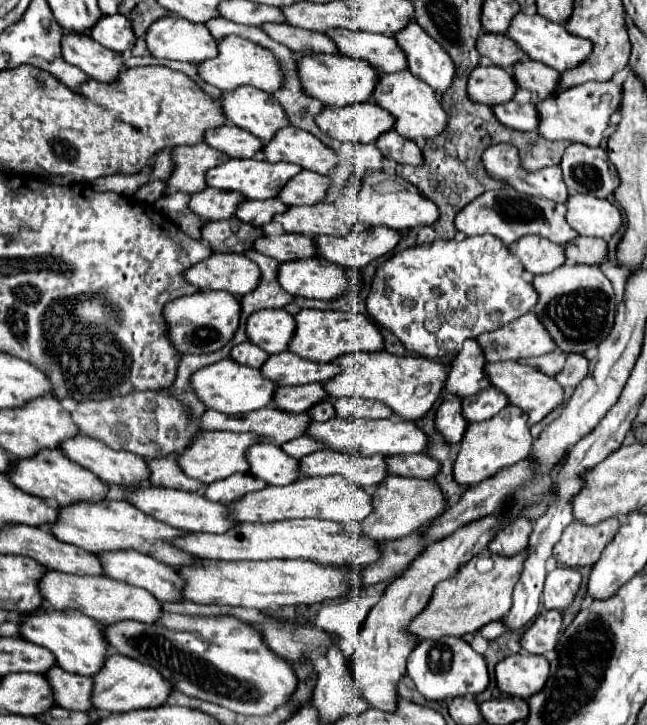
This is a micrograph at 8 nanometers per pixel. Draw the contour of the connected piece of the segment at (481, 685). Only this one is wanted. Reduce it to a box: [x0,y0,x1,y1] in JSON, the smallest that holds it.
[408,636,490,700]

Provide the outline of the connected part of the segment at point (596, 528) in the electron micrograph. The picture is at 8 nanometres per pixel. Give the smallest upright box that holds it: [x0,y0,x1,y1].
[554,518,618,568]

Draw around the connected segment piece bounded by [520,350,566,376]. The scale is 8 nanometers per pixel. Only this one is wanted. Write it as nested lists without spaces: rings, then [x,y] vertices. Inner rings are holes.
[[[554,350],[550,354],[544,354],[544,356],[538,356],[538,358],[522,358],[520,362],[528,364],[528,366],[536,366],[540,372],[544,374],[552,374],[556,376],[562,368],[564,368],[564,362],[566,362],[566,354],[560,352],[560,350]]]

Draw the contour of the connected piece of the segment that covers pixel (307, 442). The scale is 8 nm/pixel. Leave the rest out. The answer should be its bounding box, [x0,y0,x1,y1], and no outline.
[282,434,324,460]

